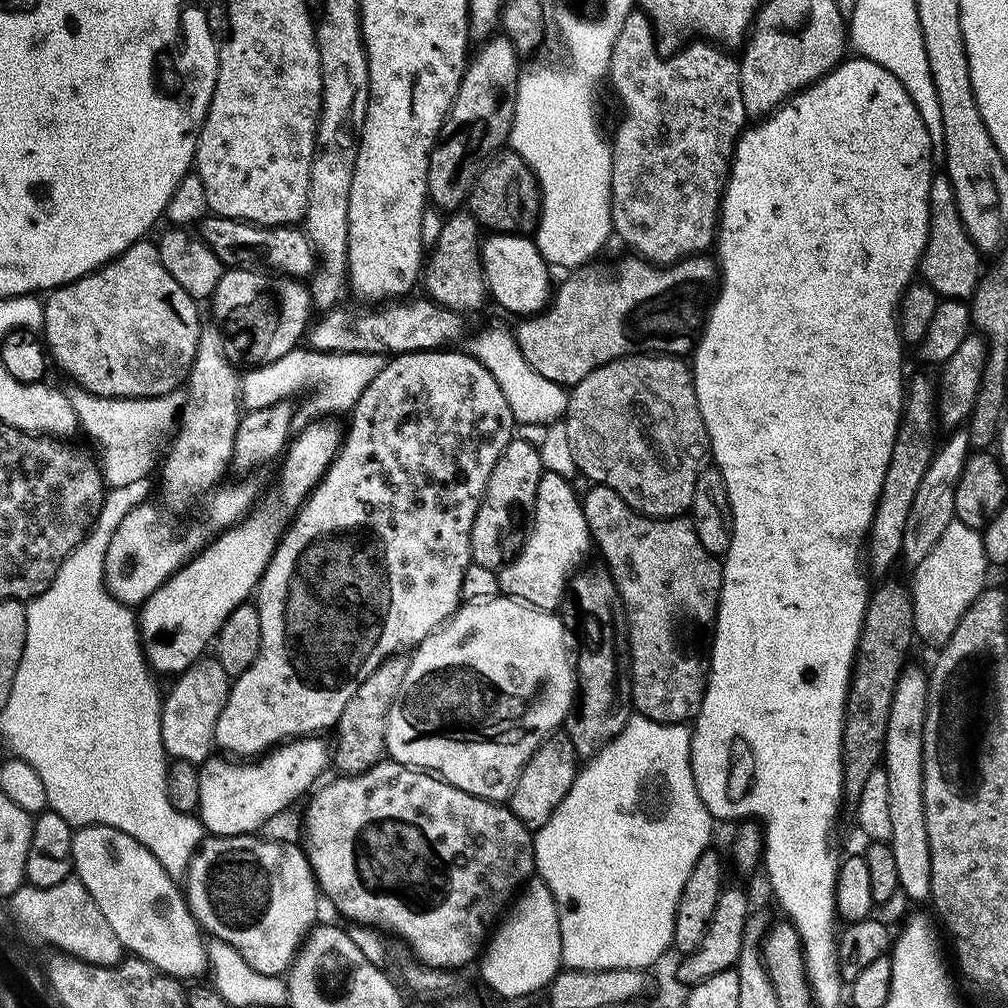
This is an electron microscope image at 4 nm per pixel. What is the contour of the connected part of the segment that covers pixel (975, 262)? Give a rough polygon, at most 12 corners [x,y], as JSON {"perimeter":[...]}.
{"perimeter":[[947,175],[932,177],[919,275],[937,297],[967,301],[982,254]]}

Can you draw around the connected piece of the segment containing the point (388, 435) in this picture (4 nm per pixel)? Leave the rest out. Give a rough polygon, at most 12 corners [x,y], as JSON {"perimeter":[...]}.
{"perimeter":[[393,355],[254,593],[217,749],[335,729],[461,607],[514,439]]}

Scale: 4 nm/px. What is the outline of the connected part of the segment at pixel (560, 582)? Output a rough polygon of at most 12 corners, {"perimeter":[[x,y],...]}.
{"perimeter":[[545,471],[500,590],[555,613],[593,547],[573,481]]}

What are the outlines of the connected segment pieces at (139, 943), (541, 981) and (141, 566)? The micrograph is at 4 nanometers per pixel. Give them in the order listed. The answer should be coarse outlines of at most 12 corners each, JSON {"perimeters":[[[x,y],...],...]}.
{"perimeters":[[[92,824],[75,879],[124,950],[167,976],[209,971],[181,885],[146,846]],[[524,885],[482,954],[504,998],[543,991],[561,969],[549,887]],[[152,502],[118,522],[104,584],[139,606],[201,548]]]}

